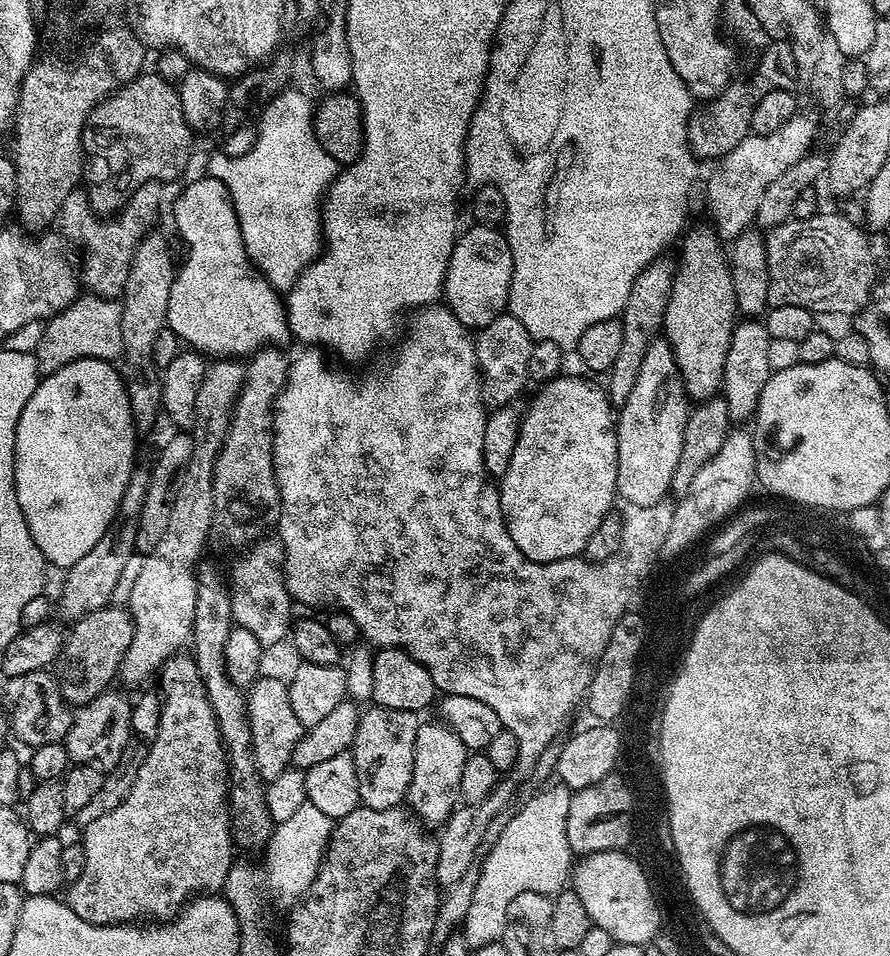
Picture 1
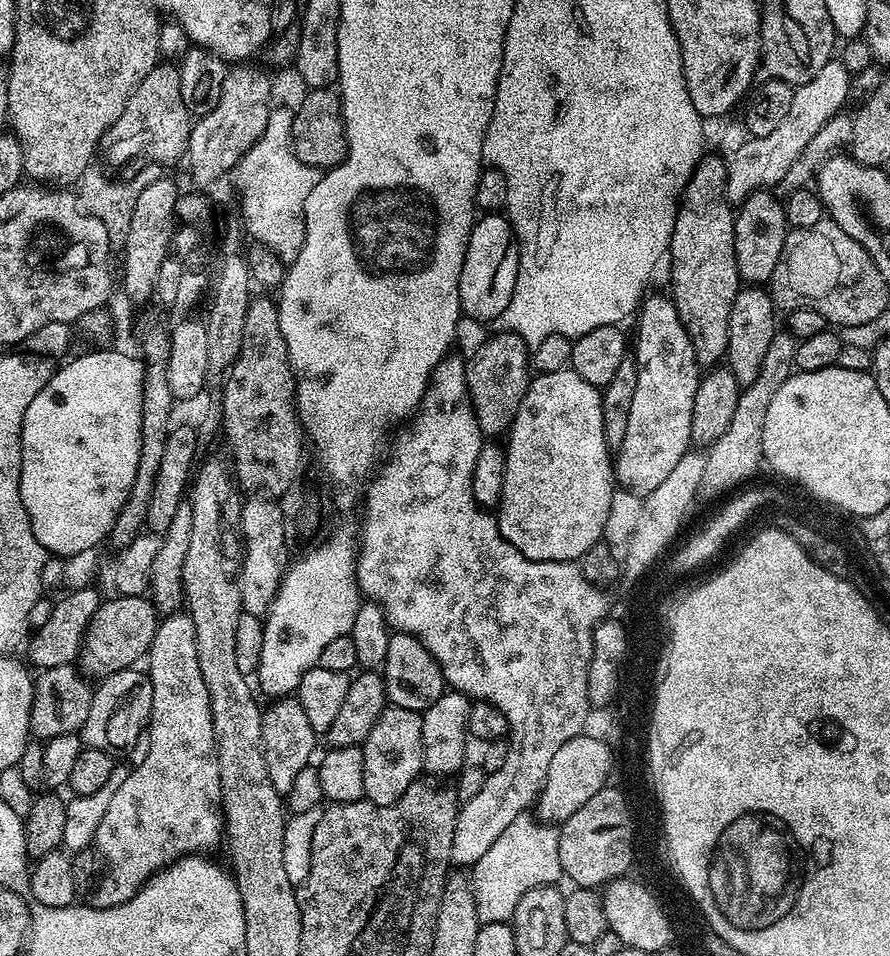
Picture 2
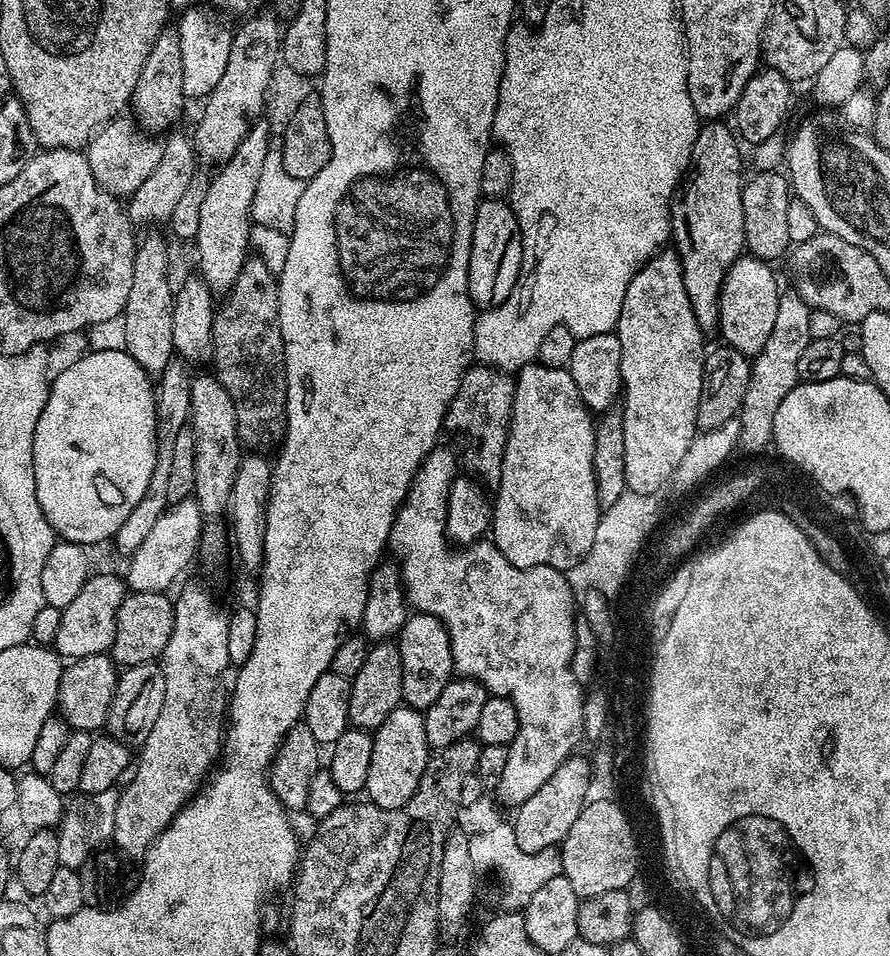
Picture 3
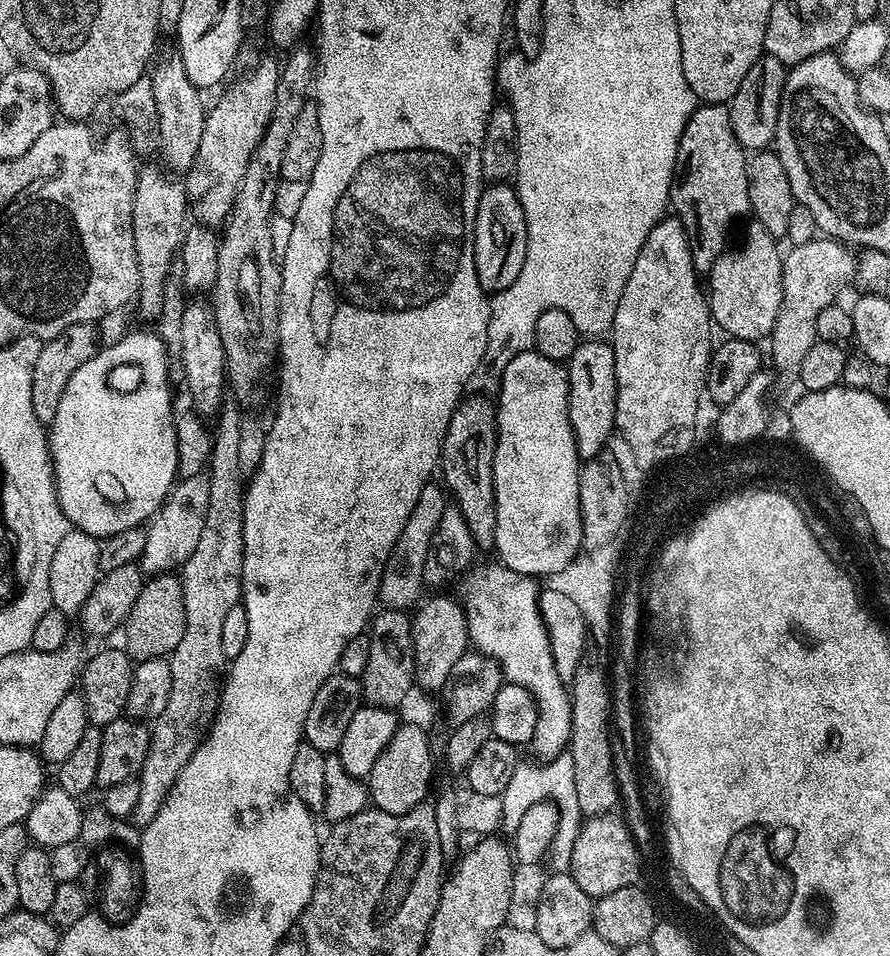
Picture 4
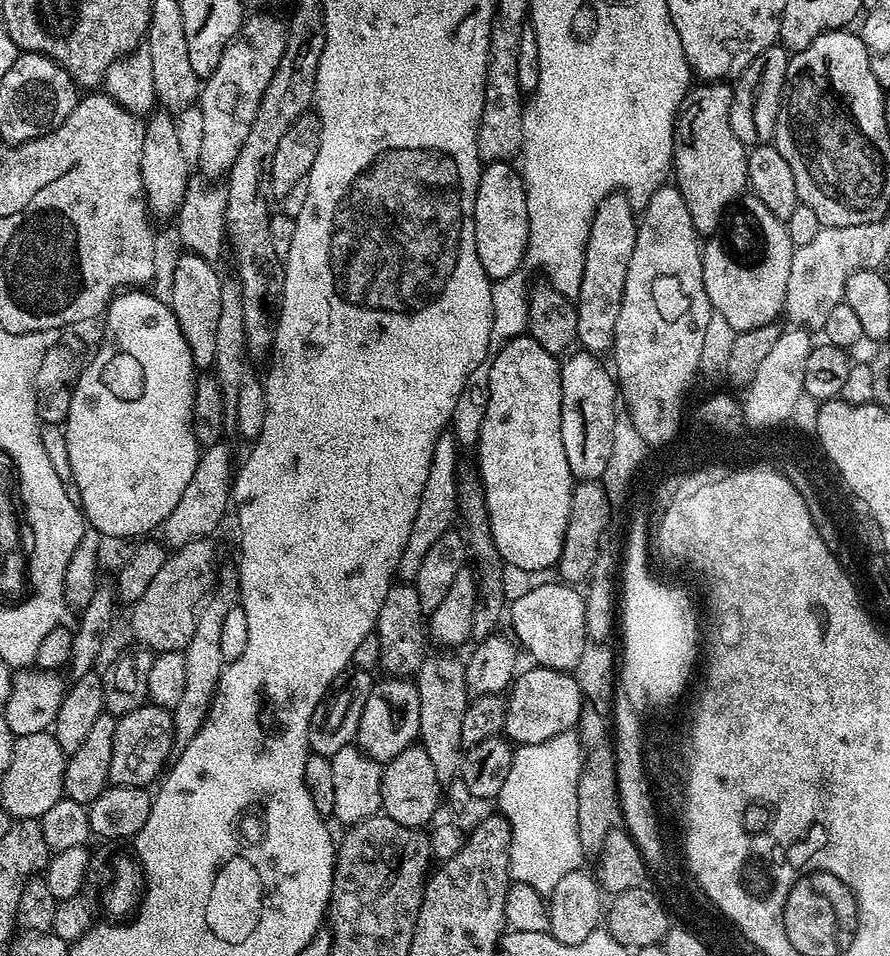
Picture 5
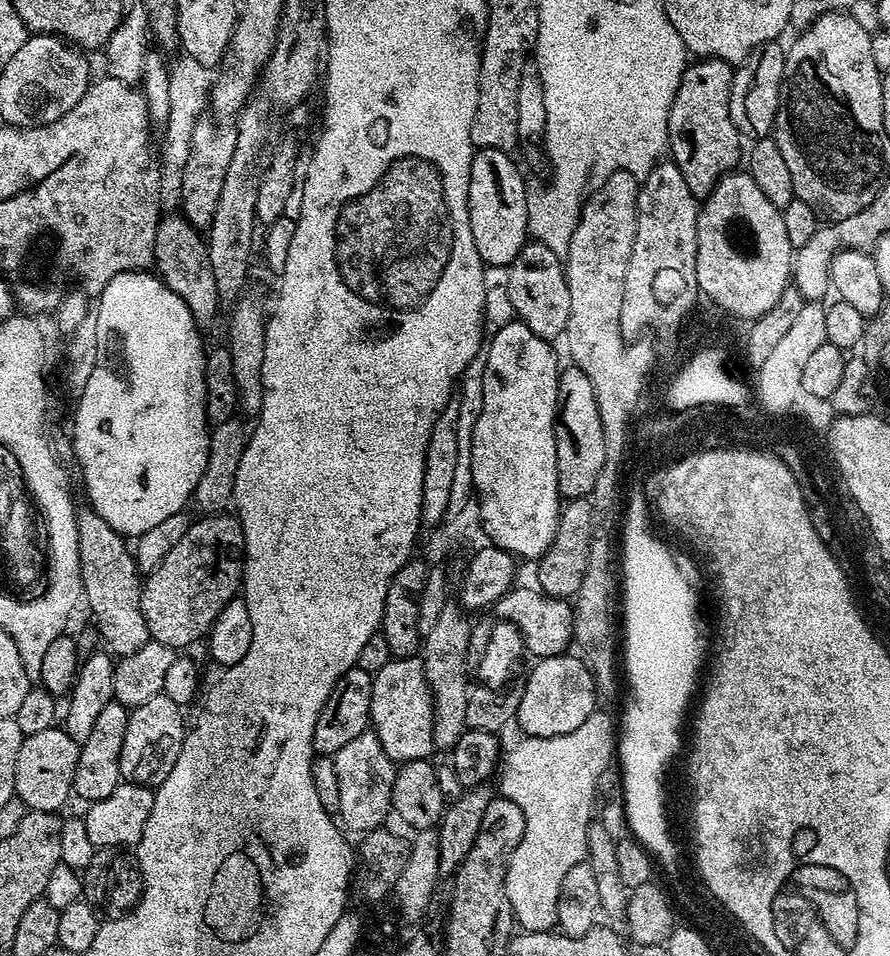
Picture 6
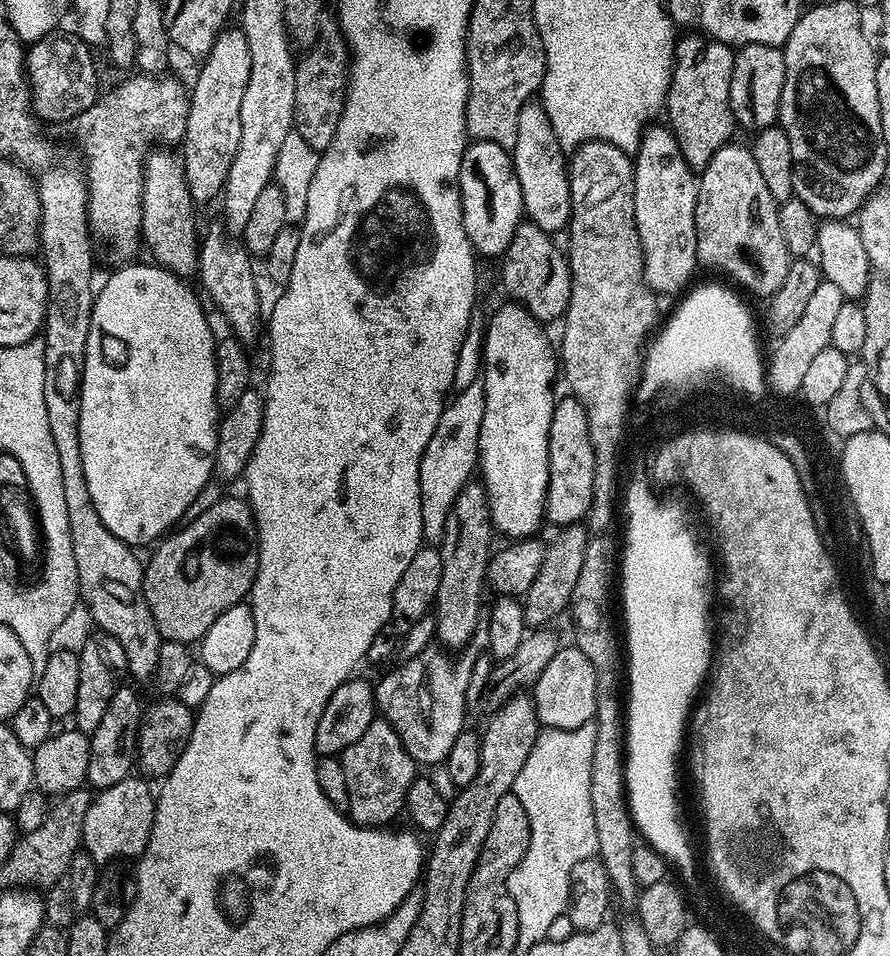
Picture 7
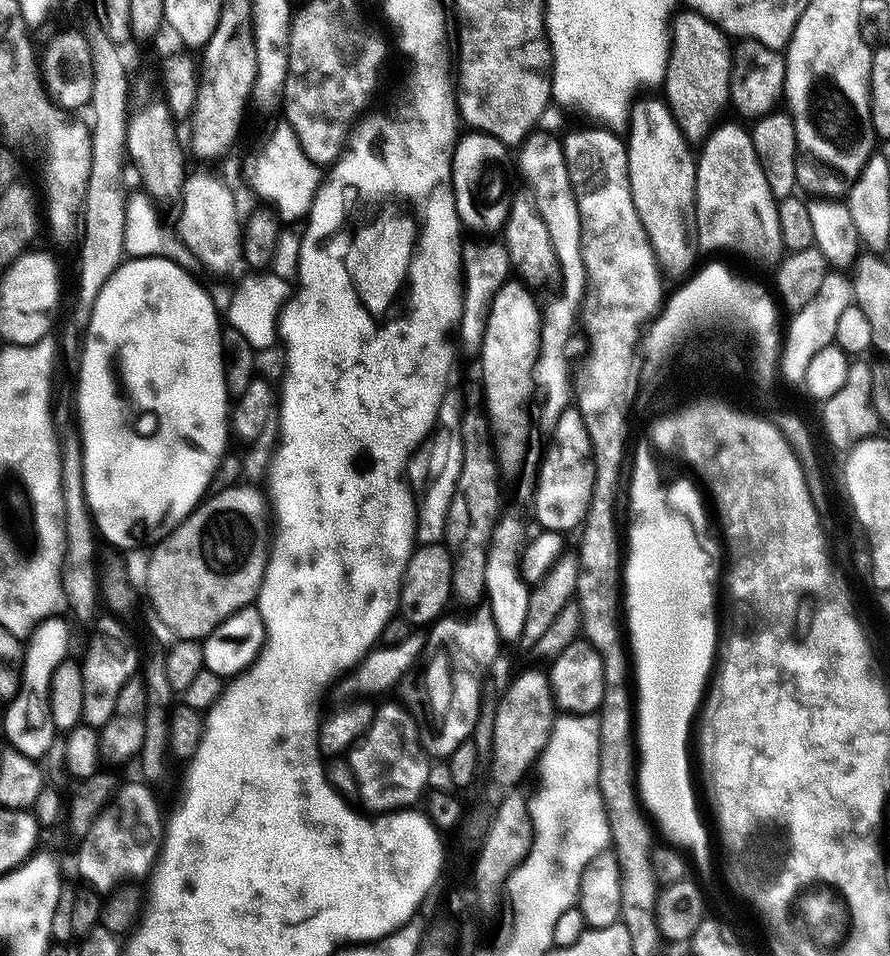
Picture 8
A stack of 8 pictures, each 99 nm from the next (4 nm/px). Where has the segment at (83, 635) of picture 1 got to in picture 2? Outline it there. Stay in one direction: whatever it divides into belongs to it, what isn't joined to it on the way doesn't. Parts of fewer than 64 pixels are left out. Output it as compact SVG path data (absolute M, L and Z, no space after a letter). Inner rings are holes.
M116 594L113 597L113 600L105 599L101 603L86 630L84 644L80 647L78 667L88 678L103 678L110 674L118 674L118 670L139 665L147 657L148 648L154 642L154 634L161 621L153 601L147 595Z

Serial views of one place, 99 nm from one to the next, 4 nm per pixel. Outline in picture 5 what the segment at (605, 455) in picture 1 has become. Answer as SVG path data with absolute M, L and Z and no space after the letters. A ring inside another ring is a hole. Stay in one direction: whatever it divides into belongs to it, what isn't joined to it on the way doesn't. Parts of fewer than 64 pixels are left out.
M527 334L516 336L513 340L507 340L506 343L499 345L487 365L487 368L489 367L488 380L486 379L488 405L482 418L480 439L474 445L476 460L480 463L478 479L480 487L484 490L484 501L490 518L490 530L494 534L494 546L498 546L498 554L504 559L505 564L513 564L522 567L524 570L555 569L556 564L560 561L562 542L566 534L566 522L570 518L570 498L574 487L574 477L566 462L566 450L562 447L562 378L560 377L560 365L561 361L557 357L550 355L546 350L542 350L542 346L538 346L538 342L534 342L534 338Z

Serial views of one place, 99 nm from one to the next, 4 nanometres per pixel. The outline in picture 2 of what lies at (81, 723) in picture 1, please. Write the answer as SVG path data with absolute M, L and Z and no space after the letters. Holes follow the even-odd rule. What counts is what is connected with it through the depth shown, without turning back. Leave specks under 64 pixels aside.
M133 666L126 670L118 670L118 674L103 677L95 685L90 714L78 733L81 745L102 750L114 758L124 758L127 752L135 750L139 740L141 743L148 727L148 719L152 716L153 702L154 686L147 671Z

